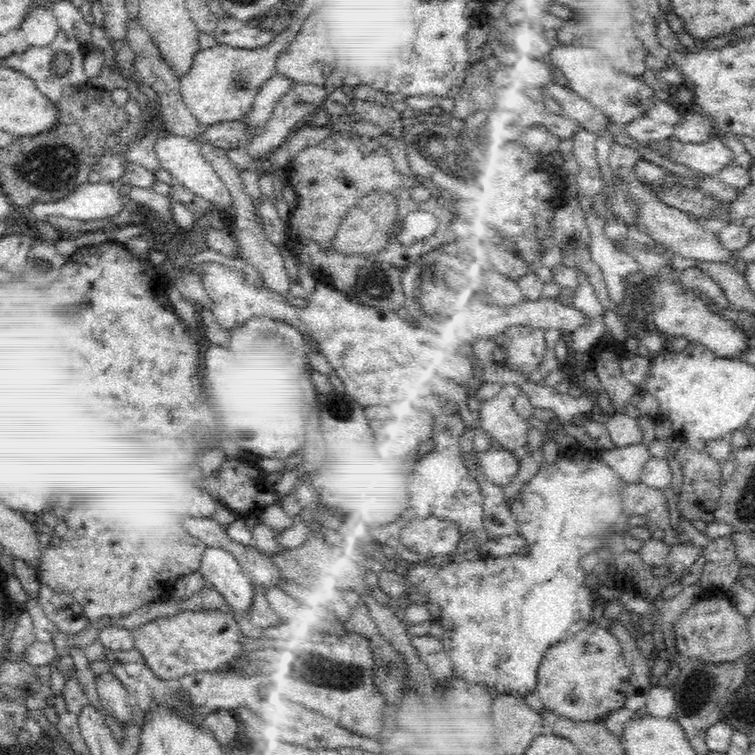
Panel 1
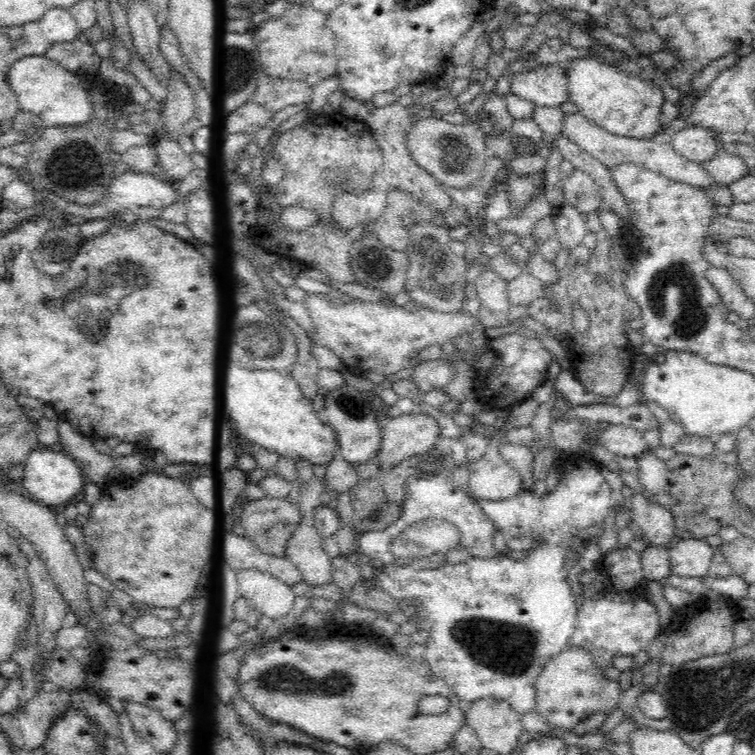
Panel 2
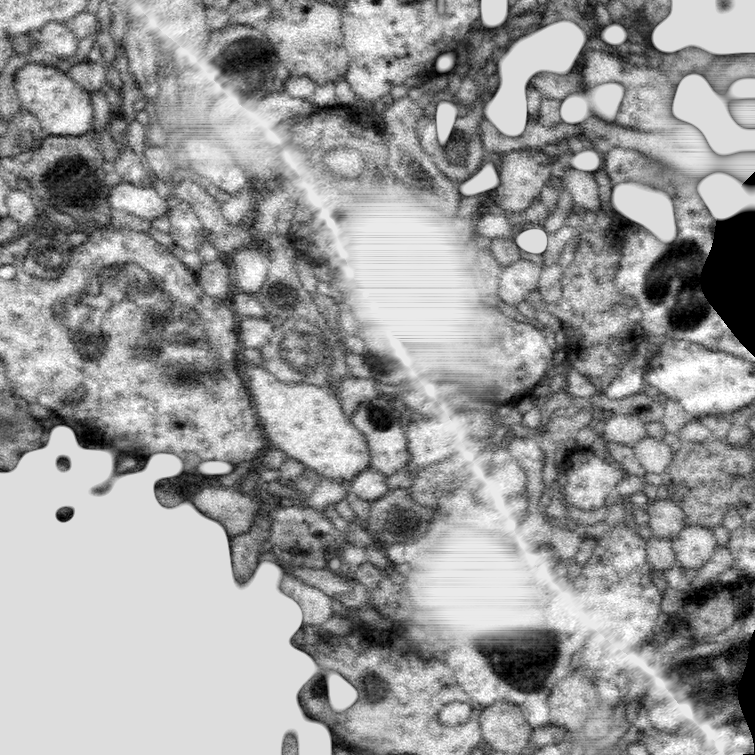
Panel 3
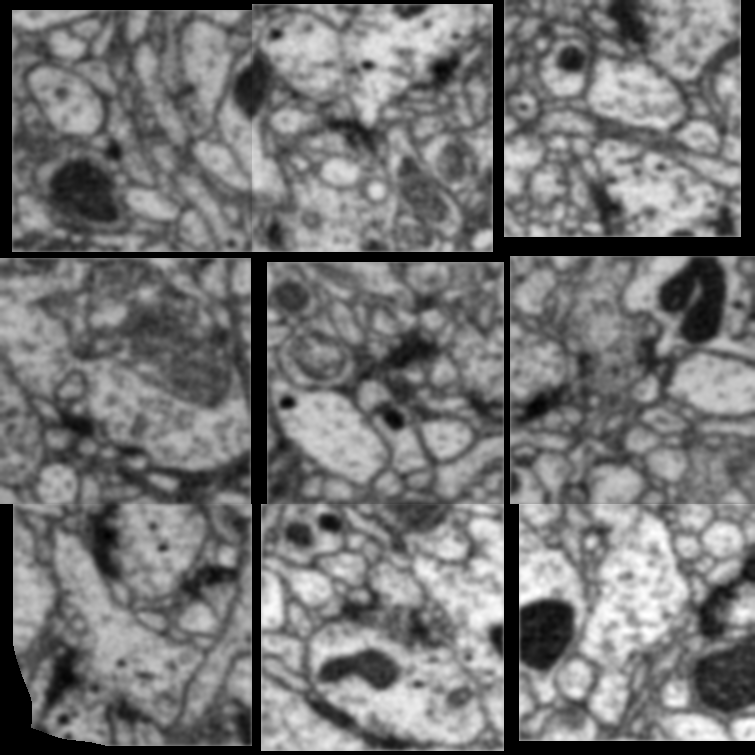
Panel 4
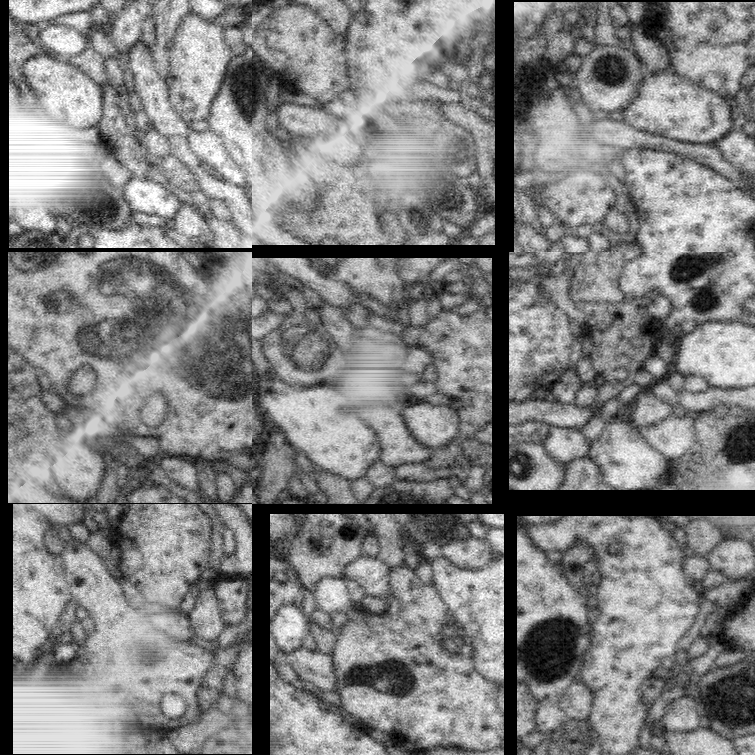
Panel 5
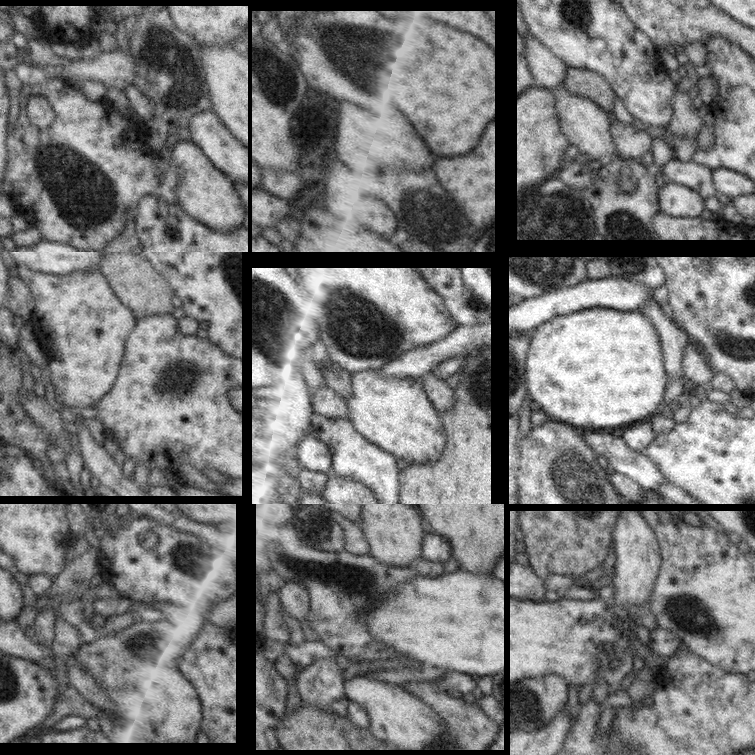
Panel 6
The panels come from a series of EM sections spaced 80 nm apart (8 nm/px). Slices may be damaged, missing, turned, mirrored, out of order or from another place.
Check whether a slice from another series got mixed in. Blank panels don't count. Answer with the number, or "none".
6

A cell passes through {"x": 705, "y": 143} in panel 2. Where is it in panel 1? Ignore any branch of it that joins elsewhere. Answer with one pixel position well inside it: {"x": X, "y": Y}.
{"x": 695, "y": 128}

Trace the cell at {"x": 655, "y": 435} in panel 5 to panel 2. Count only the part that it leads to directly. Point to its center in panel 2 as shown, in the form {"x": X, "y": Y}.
{"x": 652, "y": 473}

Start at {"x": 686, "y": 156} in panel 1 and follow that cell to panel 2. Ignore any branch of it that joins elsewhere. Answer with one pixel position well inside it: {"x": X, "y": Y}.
{"x": 726, "y": 168}

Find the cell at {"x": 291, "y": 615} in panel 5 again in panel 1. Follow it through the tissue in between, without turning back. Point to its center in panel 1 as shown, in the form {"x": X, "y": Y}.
{"x": 220, "y": 567}

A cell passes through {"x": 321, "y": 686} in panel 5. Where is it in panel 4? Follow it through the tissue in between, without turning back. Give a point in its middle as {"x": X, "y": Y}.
{"x": 287, "y": 648}

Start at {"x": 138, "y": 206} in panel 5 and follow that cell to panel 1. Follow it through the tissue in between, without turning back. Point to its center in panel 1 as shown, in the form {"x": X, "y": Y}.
{"x": 95, "y": 199}

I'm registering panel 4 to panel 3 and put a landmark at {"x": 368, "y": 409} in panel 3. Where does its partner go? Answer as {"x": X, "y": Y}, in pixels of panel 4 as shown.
{"x": 376, "y": 410}

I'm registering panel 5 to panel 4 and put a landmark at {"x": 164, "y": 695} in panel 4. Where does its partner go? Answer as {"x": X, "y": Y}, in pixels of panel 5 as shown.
{"x": 170, "y": 697}

